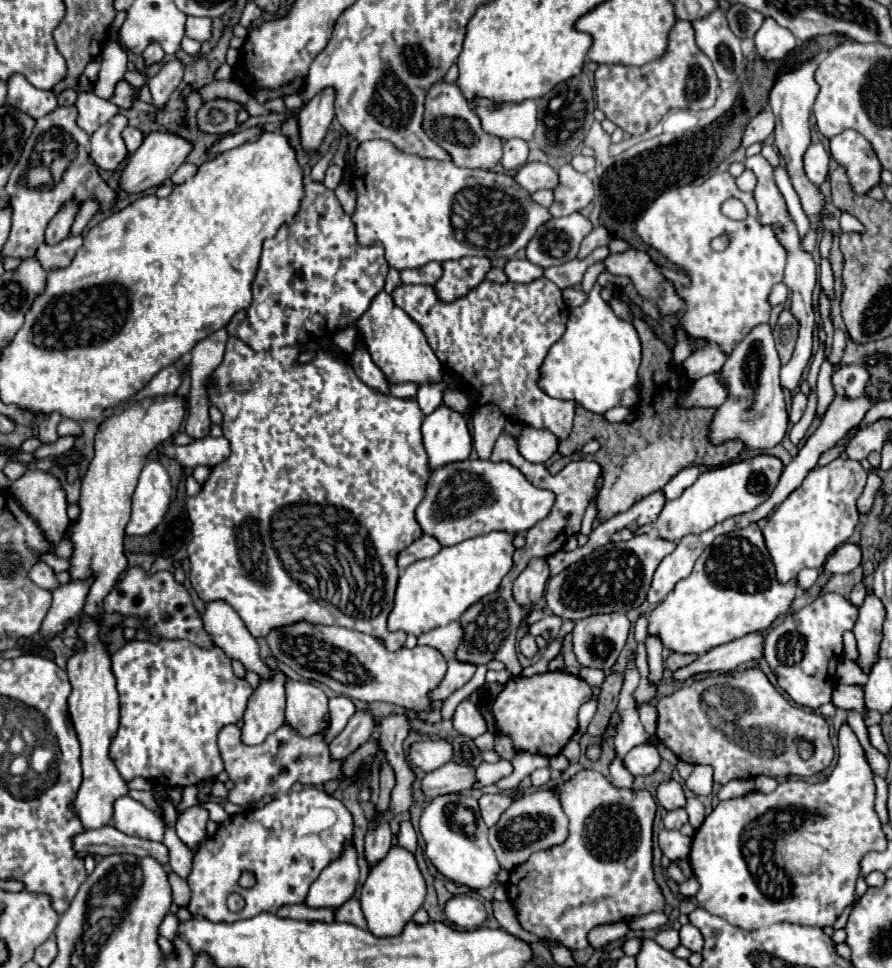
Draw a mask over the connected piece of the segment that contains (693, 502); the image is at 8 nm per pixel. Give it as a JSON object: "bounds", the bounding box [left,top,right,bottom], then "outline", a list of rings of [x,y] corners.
{"bounds":[656,454,782,542],"outline":[[[760,454],[748,460],[706,470],[698,476],[698,480],[692,486],[688,486],[682,492],[682,496],[668,500],[664,504],[656,520],[656,530],[664,540],[680,542],[684,536],[710,530],[714,524],[730,516],[750,512],[770,496],[772,488],[780,478],[780,472],[782,472],[782,462],[776,456],[768,456],[768,454]]]}

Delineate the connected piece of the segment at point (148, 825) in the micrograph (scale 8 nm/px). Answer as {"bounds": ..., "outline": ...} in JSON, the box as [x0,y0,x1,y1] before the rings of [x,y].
{"bounds":[112,796,166,840],"outline":[[[122,796],[114,802],[112,826],[124,834],[140,836],[146,840],[162,840],[166,822],[148,810],[142,802],[132,800],[130,796]]]}

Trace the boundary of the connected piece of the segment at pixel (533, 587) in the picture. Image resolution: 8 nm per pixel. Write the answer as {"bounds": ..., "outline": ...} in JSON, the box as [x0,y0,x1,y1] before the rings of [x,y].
{"bounds":[514,558,550,608],"outline":[[[532,558],[526,570],[514,582],[514,600],[522,608],[530,608],[544,598],[546,582],[550,578],[550,566],[544,558]]]}

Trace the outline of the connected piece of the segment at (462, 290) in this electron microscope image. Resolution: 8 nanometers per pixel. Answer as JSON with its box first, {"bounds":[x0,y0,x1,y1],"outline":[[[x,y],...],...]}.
{"bounds":[434,256,492,304],"outline":[[[464,256],[460,260],[448,260],[442,266],[444,266],[444,276],[434,284],[434,292],[440,302],[450,304],[466,296],[470,290],[474,290],[478,284],[486,280],[488,270],[492,268],[492,260]]]}

